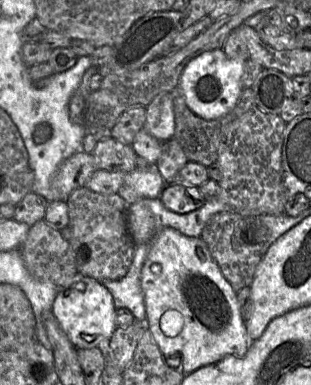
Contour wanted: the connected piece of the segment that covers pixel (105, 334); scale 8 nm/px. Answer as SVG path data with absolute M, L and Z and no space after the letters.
M80 273L70 285L58 287L52 312L77 349L103 347L117 328L116 307L110 291L100 281Z

